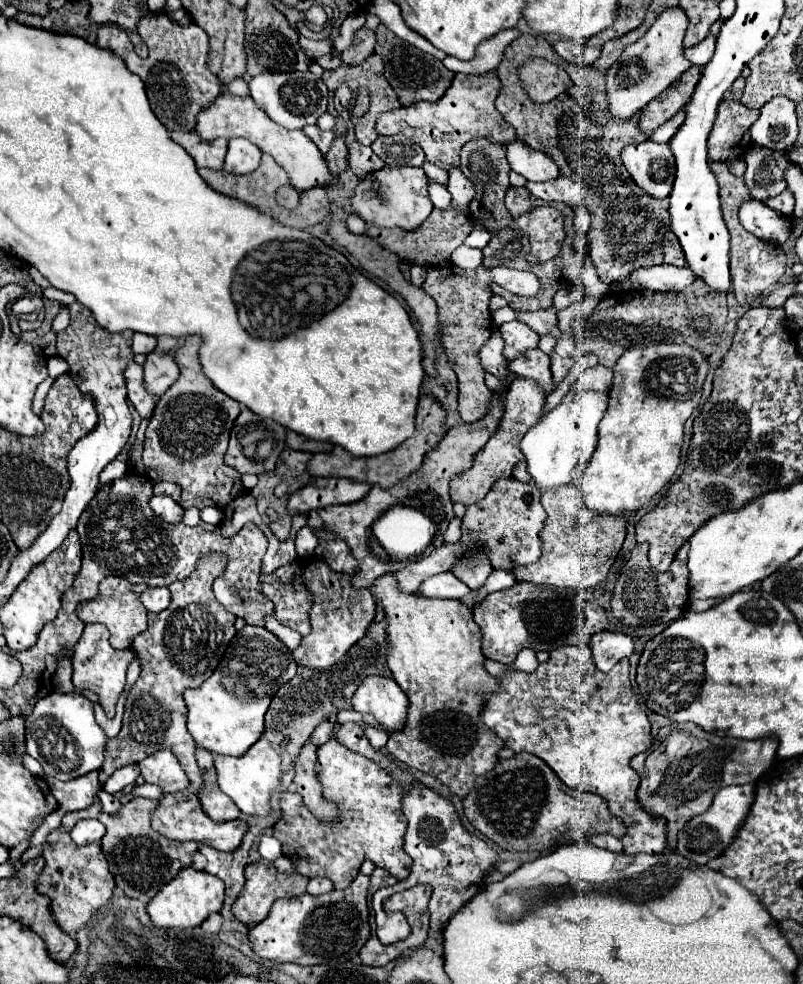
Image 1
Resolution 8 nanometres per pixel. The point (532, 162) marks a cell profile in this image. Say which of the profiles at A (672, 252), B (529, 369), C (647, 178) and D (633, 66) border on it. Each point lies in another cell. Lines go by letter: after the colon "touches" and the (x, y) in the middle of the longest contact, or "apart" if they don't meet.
A: touches (541, 151)
B: apart
C: apart
D: apart

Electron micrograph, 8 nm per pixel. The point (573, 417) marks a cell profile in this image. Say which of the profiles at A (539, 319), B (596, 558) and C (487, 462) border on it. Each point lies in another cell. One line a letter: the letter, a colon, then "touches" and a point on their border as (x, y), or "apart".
A: apart
B: touches (556, 487)
C: touches (526, 433)

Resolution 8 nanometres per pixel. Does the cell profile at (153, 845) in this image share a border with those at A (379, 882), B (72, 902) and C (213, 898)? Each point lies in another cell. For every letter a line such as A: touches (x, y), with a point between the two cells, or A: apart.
A: apart
B: touches (108, 866)
C: touches (169, 881)

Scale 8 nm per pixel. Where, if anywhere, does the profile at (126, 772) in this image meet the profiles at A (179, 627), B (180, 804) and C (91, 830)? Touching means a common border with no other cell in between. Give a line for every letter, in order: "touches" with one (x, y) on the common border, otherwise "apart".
A: touches (117, 769)
B: apart
C: apart

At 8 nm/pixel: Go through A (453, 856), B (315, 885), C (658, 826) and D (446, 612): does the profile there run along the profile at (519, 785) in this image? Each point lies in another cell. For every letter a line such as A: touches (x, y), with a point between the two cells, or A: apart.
A: touches (492, 844)
B: apart
C: touches (577, 789)
D: touches (481, 775)

